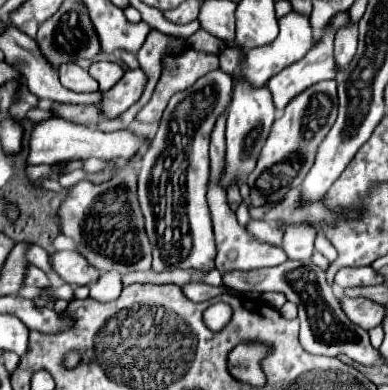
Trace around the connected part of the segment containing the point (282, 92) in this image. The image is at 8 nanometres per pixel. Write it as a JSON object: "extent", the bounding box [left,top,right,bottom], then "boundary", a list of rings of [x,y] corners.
{"extent":[266,24,338,110],"boundary":[[[326,24],[316,46],[298,62],[278,72],[266,86],[272,92],[276,110],[284,110],[286,104],[306,88],[322,82],[322,80],[334,80],[338,74],[338,66],[334,60],[334,34],[336,30]]]}

